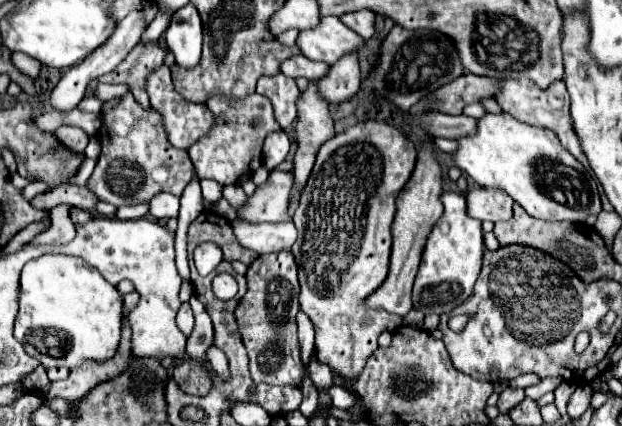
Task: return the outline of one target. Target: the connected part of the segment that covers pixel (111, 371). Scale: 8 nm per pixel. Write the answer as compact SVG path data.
M123 309L121 341L119 341L115 355L109 361L85 361L81 367L71 369L67 379L49 383L45 387L45 391L41 393L41 397L45 401L55 399L55 397L63 397L63 399L69 399L69 401L81 399L85 393L91 391L93 385L109 381L115 375L119 375L127 367L129 351L131 351L131 327L129 327L129 321L127 321L127 309Z

